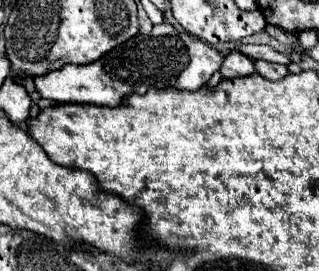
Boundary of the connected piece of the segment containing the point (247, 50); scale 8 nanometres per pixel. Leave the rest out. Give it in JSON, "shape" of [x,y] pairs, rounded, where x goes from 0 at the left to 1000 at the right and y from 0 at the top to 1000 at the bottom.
{"shape":[[[746,166],[740,173],[752,196],[777,203],[784,218],[828,218],[828,225],[853,225],[853,232],[884,232],[884,240],[903,240],[909,218],[871,188],[859,188],[853,173],[840,166]]]}

